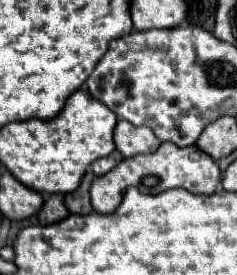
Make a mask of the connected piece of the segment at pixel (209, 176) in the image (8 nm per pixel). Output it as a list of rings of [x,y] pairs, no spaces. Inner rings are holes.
[[[163,142],[157,152],[125,158],[117,168],[109,170],[103,176],[97,176],[91,184],[91,204],[97,212],[109,214],[121,204],[121,198],[129,186],[135,186],[141,194],[161,194],[177,186],[183,186],[195,194],[213,194],[219,182],[221,170],[215,160],[211,160],[203,150],[197,146],[179,148],[171,142]]]

